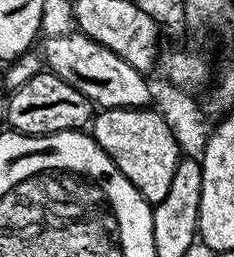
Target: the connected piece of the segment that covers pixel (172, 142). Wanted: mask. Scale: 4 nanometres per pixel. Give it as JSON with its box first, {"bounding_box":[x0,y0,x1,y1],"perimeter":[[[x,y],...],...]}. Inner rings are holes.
{"bounding_box":[91,107,183,204],"perimeter":[[[115,107],[102,109],[92,119],[91,136],[103,148],[106,156],[113,161],[115,168],[131,180],[131,184],[141,193],[142,198],[150,204],[156,204],[167,196],[171,188],[171,179],[175,177],[177,161],[183,155],[176,144],[176,138],[164,119],[156,109],[133,109],[131,107]]]}

